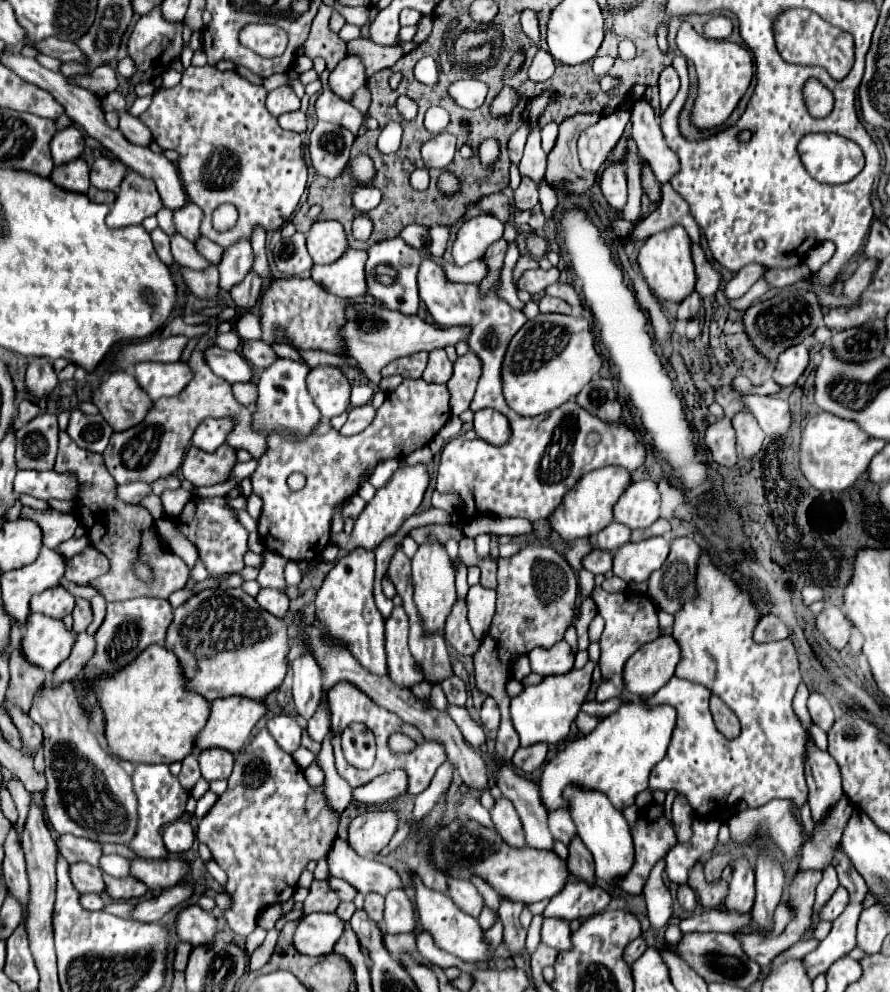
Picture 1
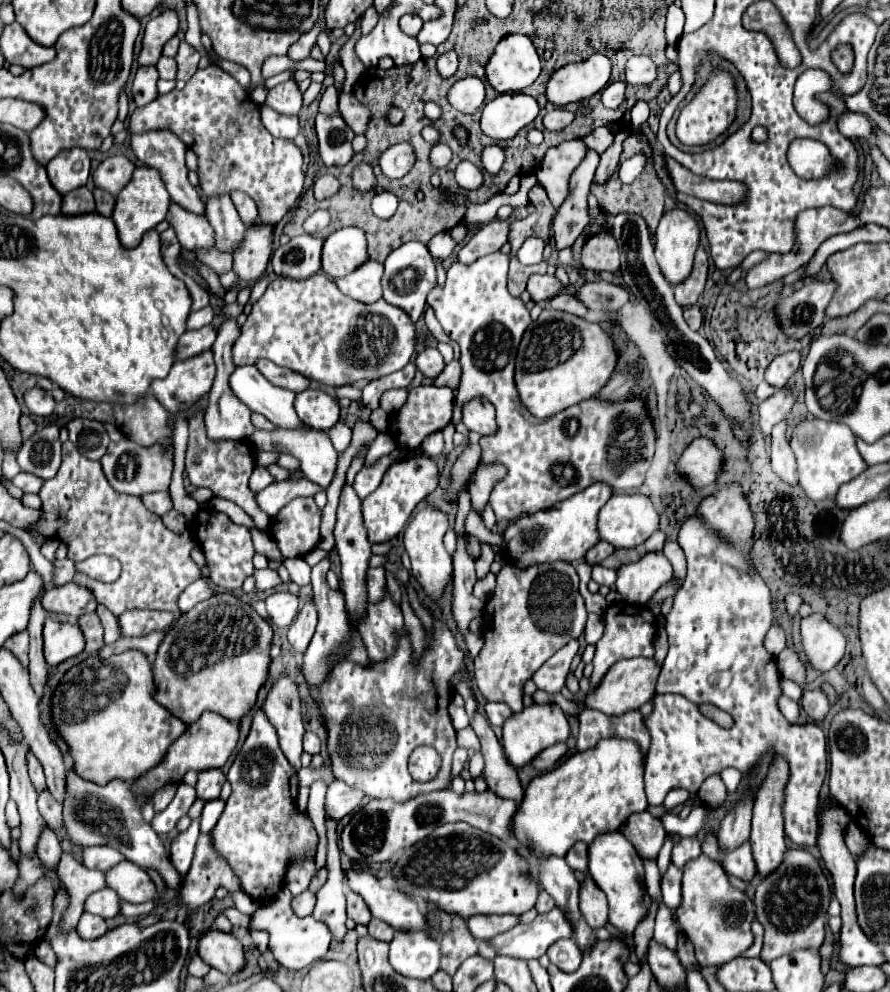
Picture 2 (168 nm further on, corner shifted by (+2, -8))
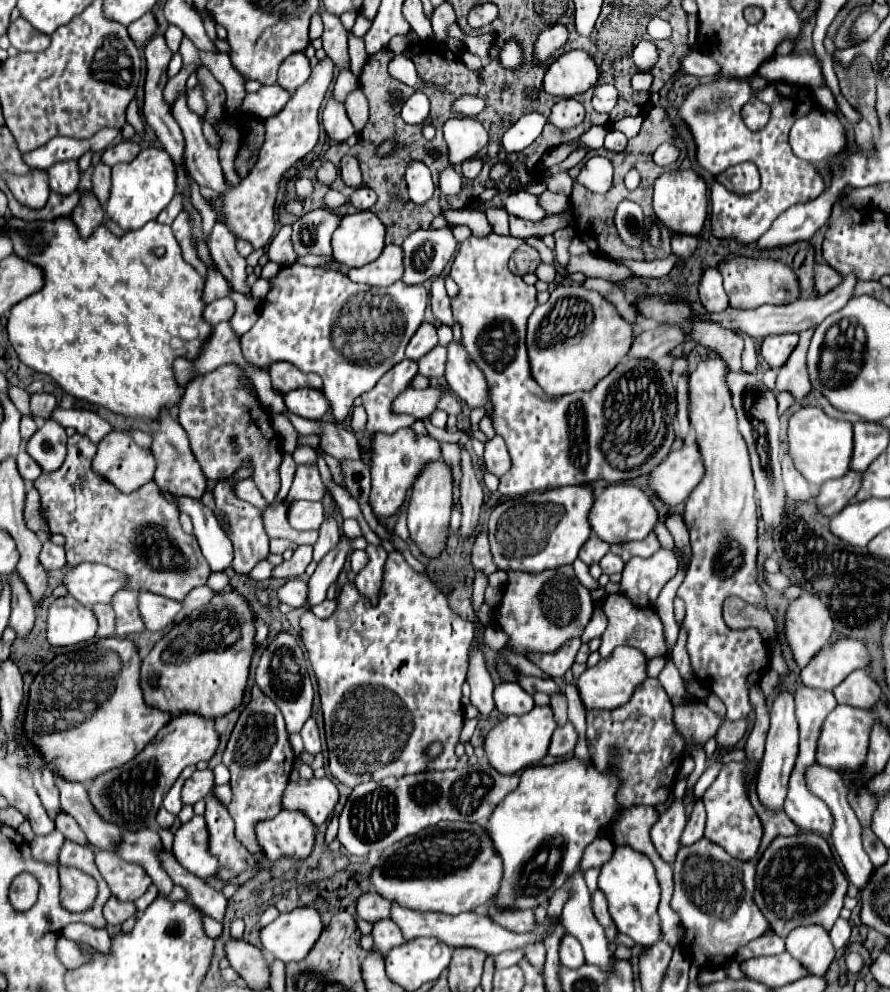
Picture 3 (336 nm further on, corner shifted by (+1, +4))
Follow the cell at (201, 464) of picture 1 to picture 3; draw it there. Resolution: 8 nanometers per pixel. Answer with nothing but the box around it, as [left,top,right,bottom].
[177,364,281,504]

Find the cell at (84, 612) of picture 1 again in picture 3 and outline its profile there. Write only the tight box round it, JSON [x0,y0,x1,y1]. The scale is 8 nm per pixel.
[91,604,115,638]

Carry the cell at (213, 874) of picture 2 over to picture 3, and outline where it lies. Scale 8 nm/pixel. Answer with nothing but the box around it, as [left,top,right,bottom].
[205,794,257,880]

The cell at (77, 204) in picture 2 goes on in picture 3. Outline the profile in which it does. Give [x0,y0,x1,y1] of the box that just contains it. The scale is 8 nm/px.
[71,190,105,236]

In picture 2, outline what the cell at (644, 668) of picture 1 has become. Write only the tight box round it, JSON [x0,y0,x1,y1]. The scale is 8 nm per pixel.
[584,658,660,714]

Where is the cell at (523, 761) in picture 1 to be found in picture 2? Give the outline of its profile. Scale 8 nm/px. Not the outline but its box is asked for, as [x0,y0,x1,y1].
[532,744,568,772]

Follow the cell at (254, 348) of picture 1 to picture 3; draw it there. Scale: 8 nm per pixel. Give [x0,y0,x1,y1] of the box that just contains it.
[269,362,321,394]

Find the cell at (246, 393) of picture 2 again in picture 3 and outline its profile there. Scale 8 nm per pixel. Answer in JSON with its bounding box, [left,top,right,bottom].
[317,420,359,460]

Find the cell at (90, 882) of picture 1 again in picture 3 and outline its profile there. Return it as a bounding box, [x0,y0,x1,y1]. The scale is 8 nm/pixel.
[103,896,135,924]

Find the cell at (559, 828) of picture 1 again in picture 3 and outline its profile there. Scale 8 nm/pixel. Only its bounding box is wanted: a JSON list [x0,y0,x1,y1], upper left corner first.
[579,836,613,870]

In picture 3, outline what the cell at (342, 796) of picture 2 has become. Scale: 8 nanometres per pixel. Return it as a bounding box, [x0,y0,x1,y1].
[283,776,339,826]

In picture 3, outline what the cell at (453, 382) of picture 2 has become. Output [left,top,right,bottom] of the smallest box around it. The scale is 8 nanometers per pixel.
[419,346,447,378]

